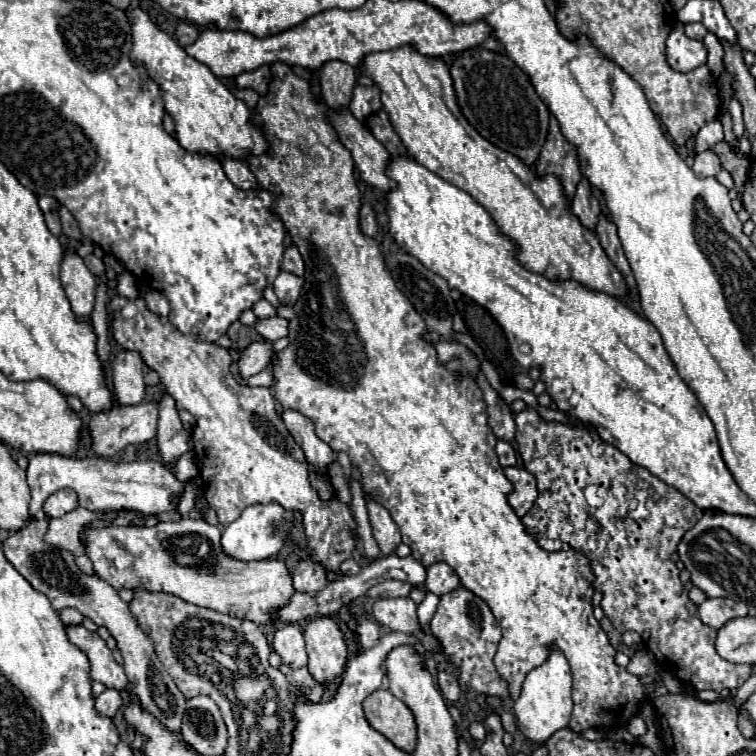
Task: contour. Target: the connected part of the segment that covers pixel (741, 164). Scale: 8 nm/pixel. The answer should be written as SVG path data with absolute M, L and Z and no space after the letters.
M718 142L712 150L720 156L722 168L732 174L732 178L734 178L734 188L736 188L736 192L740 192L740 190L742 190L742 184L746 182L748 170L750 170L750 160L748 160L748 156L736 156L726 142Z

